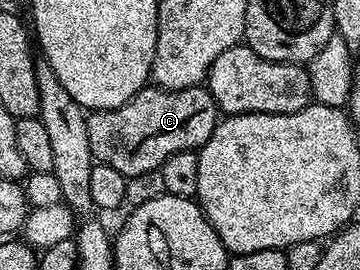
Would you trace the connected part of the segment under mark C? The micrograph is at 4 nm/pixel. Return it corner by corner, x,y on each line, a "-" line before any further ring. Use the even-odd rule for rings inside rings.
145,86
122,106
89,111
86,134
90,134
90,150
99,163
114,166
123,176
131,177
160,169
170,154
196,152
214,134
221,116
207,87
170,92
159,86

